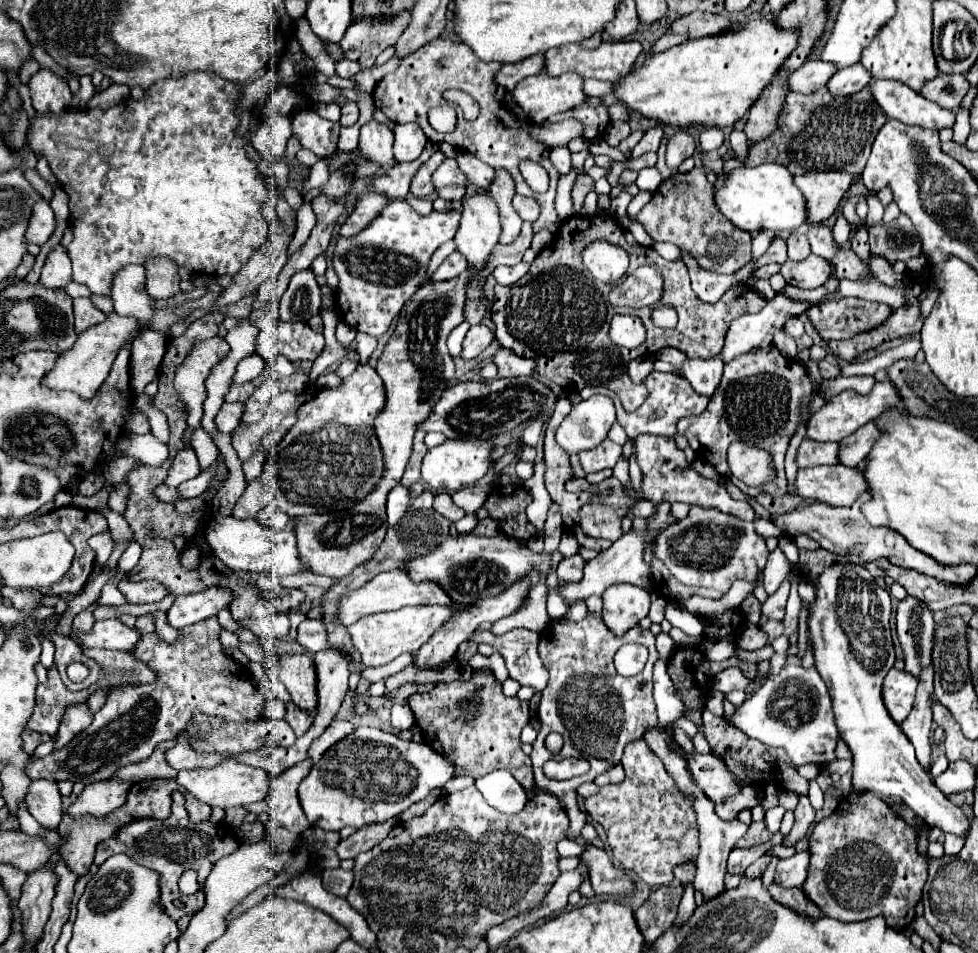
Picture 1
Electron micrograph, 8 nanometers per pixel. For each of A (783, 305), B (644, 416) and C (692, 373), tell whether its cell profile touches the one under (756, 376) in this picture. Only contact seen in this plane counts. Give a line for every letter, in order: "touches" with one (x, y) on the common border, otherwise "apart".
A: touches (747, 352)
B: touches (691, 415)
C: touches (719, 382)

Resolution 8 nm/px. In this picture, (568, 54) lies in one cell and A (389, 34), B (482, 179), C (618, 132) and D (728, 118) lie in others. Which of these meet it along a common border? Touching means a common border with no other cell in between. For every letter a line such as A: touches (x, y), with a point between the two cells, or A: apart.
A: apart
B: apart
C: apart
D: touches (627, 74)

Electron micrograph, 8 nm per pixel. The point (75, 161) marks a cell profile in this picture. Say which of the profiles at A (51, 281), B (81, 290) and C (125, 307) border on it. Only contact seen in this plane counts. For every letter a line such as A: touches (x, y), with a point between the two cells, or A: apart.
A: touches (70, 263)
B: touches (83, 284)
C: touches (117, 271)

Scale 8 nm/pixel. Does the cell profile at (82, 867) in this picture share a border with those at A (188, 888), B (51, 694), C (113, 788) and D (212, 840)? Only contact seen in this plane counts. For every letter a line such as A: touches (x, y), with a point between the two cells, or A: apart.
A: apart
B: apart
C: touches (89, 814)
D: touches (108, 838)

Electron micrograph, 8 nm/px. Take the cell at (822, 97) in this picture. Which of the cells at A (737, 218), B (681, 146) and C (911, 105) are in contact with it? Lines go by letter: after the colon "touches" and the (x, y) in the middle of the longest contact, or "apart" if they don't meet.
A: touches (772, 162)
B: apart
C: touches (876, 103)

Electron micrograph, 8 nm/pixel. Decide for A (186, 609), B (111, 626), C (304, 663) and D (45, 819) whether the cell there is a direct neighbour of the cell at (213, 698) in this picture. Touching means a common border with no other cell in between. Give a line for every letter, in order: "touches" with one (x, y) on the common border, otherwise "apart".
A: touches (197, 622)
B: touches (137, 642)
C: apart
D: touches (45, 778)

